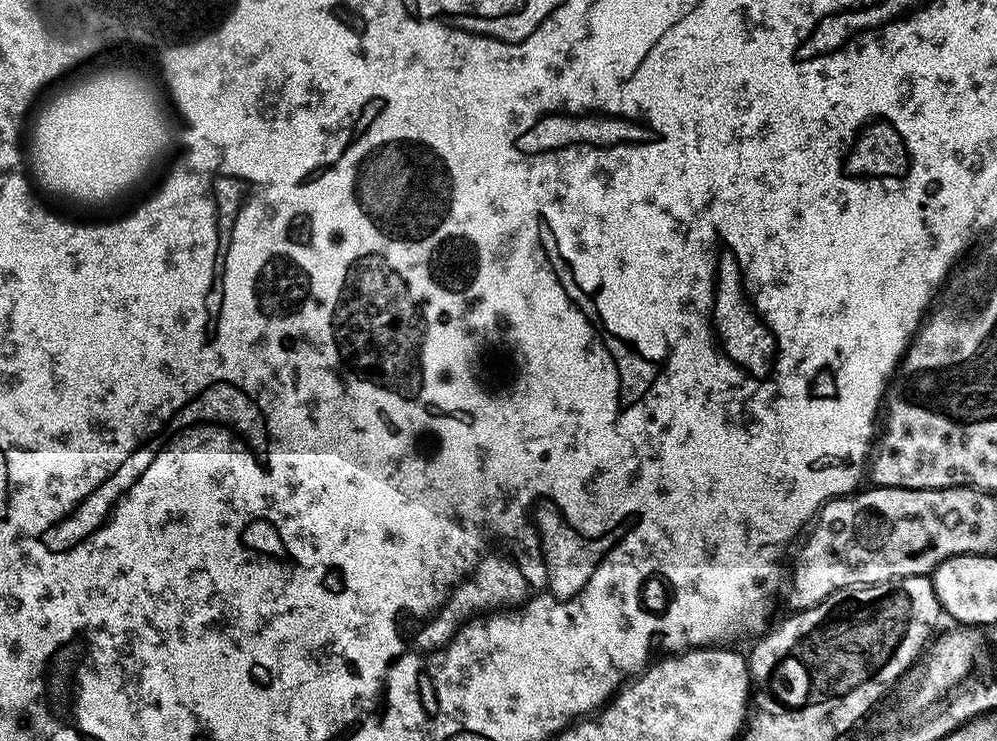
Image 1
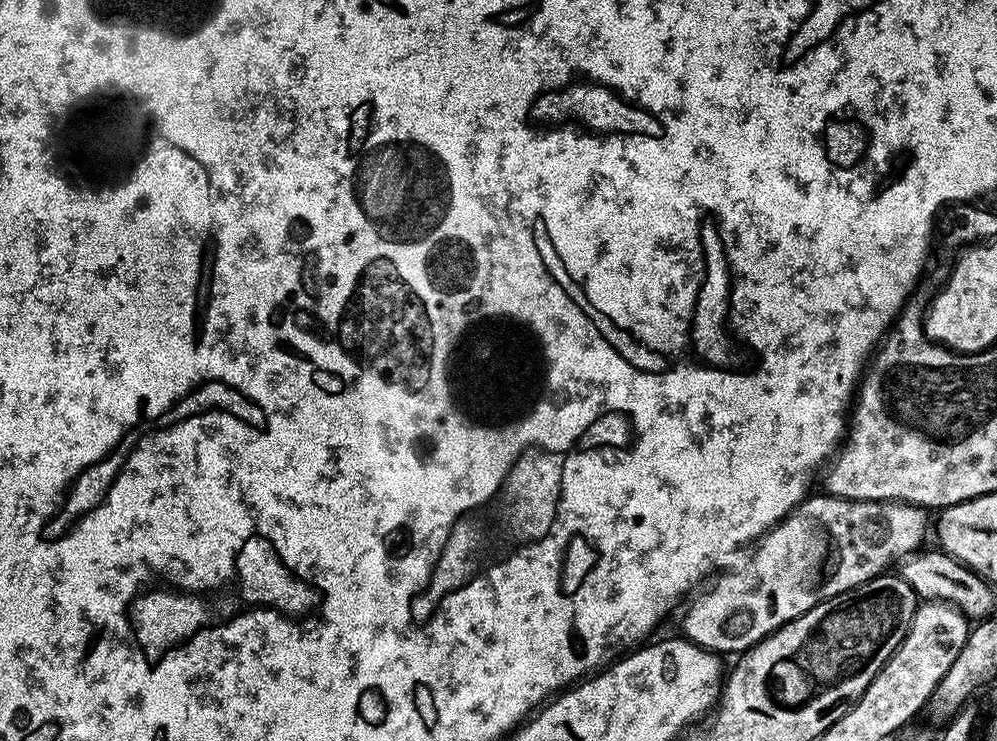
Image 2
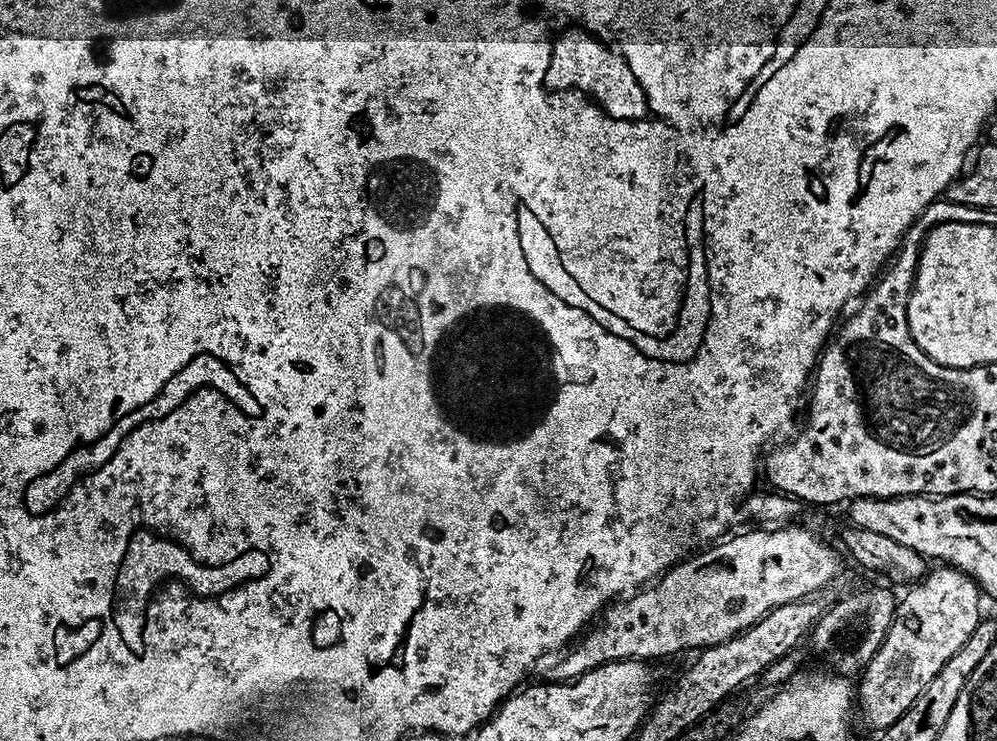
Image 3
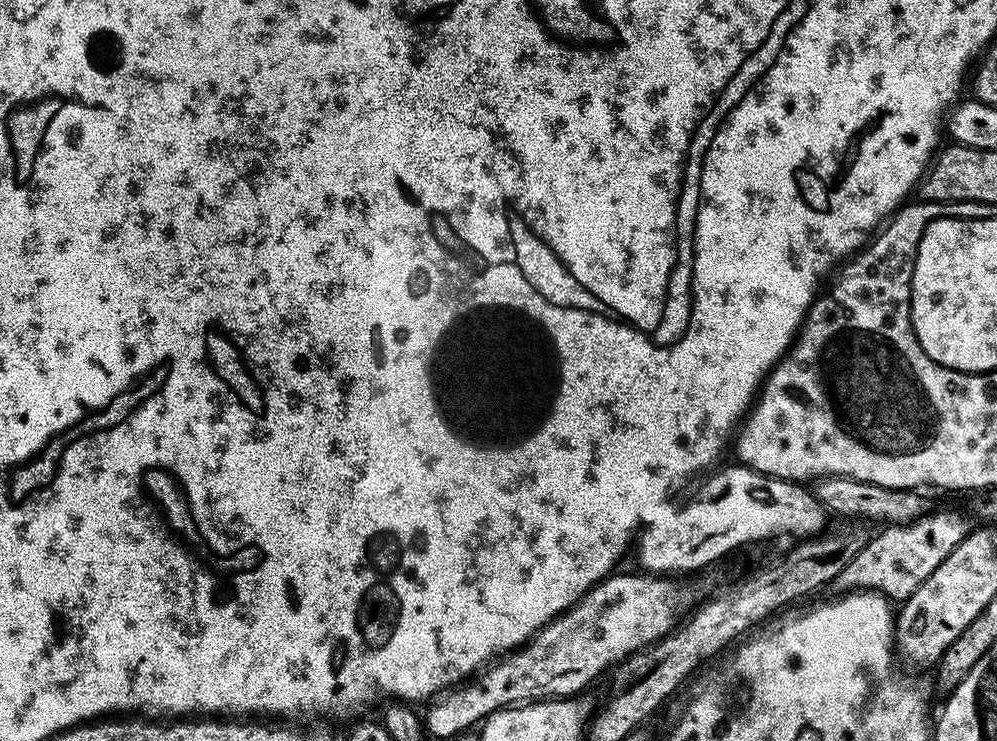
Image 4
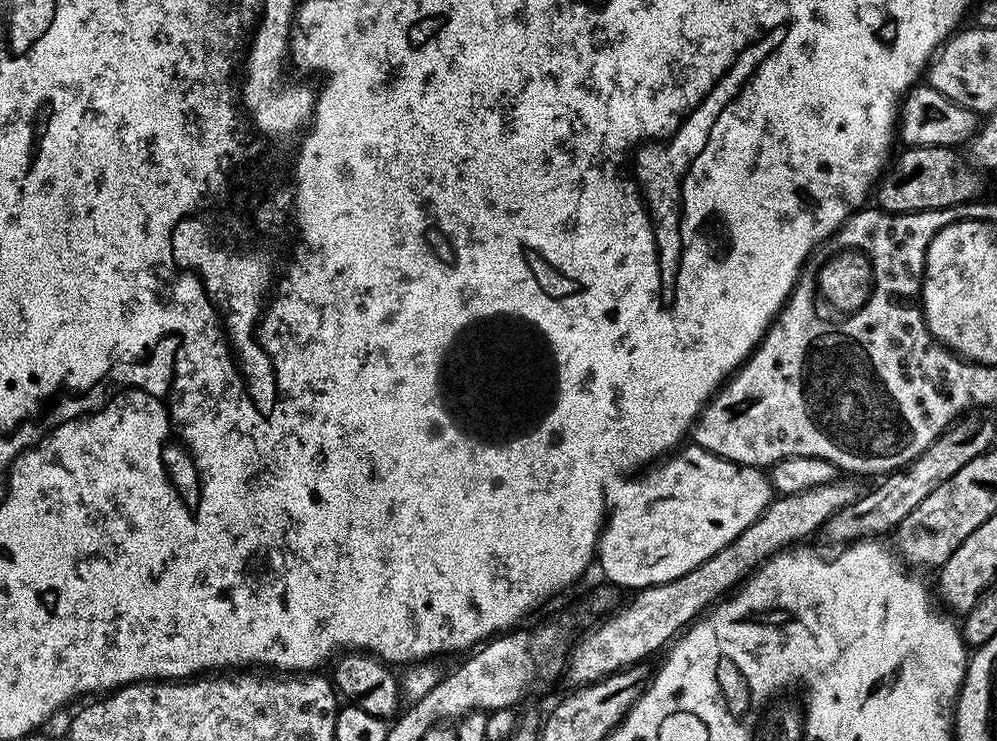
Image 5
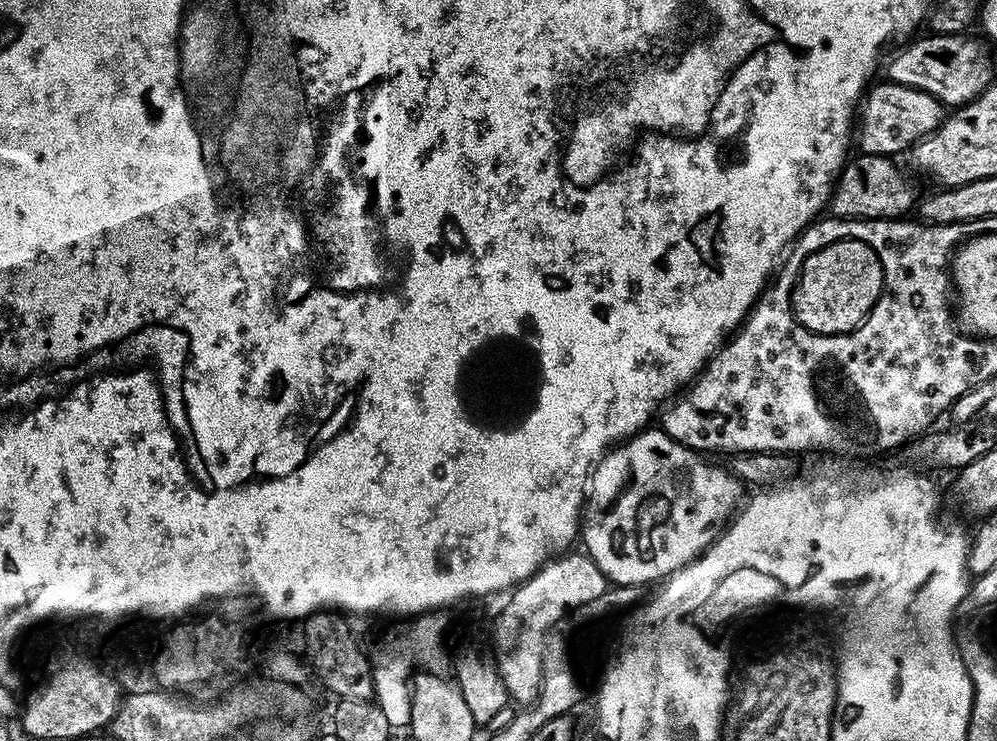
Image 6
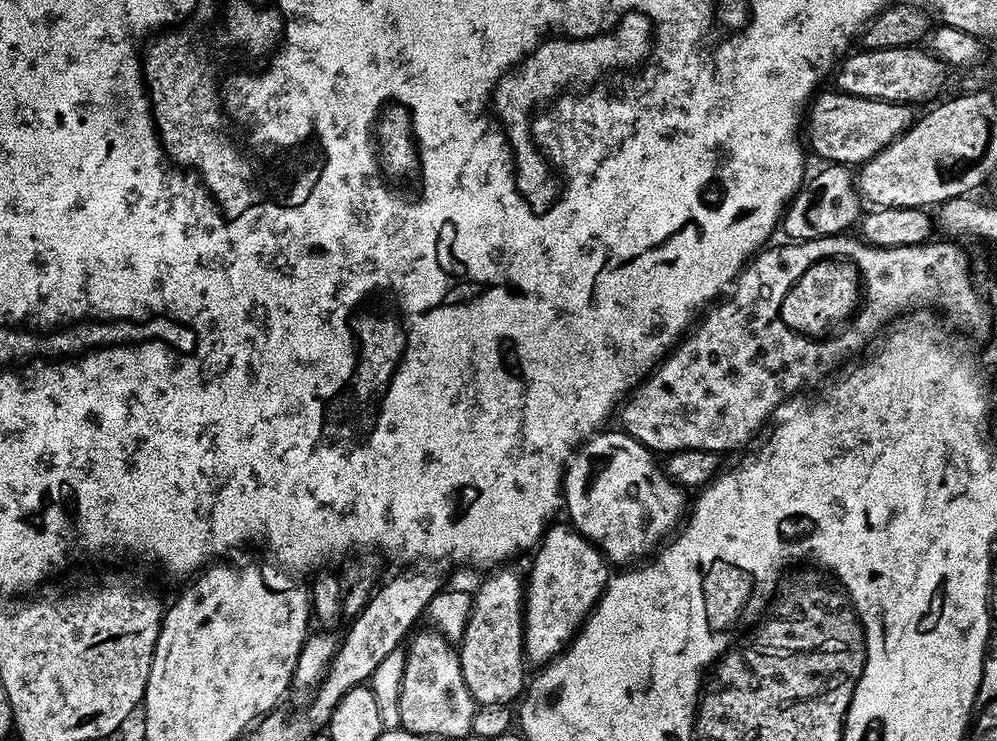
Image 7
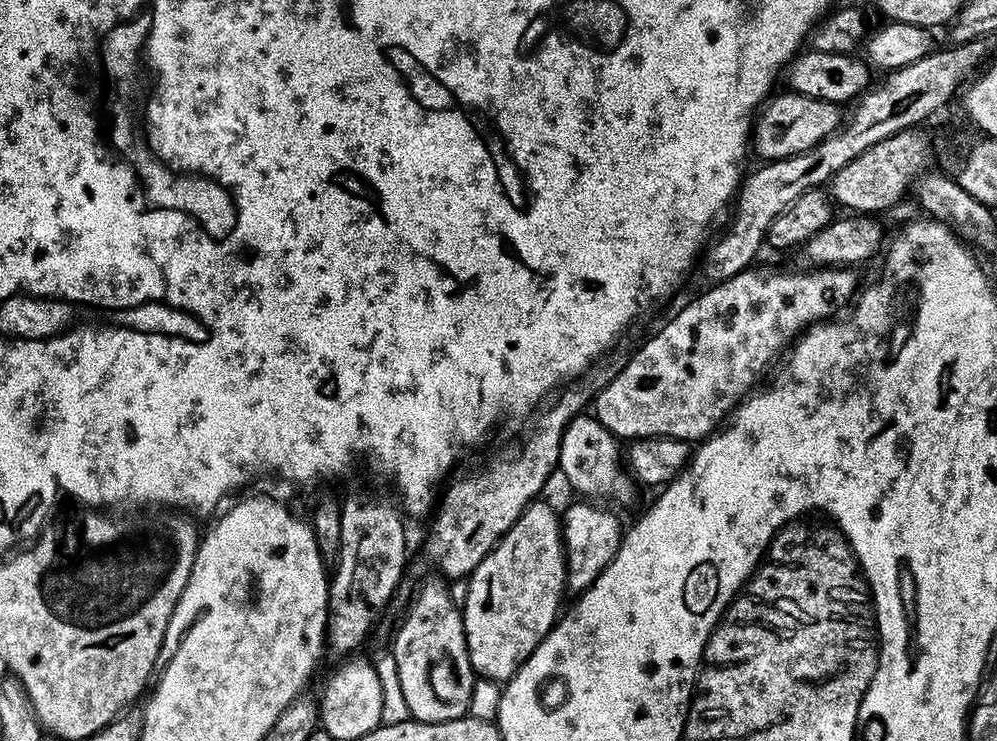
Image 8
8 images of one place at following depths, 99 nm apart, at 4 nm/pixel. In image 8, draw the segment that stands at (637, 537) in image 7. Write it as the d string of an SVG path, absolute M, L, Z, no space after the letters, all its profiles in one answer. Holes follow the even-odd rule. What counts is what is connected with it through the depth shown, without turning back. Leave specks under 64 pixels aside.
M581 414L575 416L573 420L566 426L566 430L562 434L562 442L560 443L560 463L559 471L564 471L564 476L568 479L568 484L576 492L584 498L596 498L592 496L601 496L601 501L613 500L616 504L628 504L632 500L632 486L634 480L626 471L625 465L622 463L622 444L617 437L613 436L610 430L606 430L606 426L602 426L600 421L592 414Z

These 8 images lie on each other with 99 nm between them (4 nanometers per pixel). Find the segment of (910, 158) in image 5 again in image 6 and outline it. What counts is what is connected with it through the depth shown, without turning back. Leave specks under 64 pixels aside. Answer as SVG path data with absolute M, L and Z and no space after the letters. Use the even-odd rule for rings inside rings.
M863 154L849 159L834 185L834 195L830 200L831 215L846 220L894 220L913 211L918 195L910 185L904 181L904 172L896 165L897 161L890 156L866 156Z

